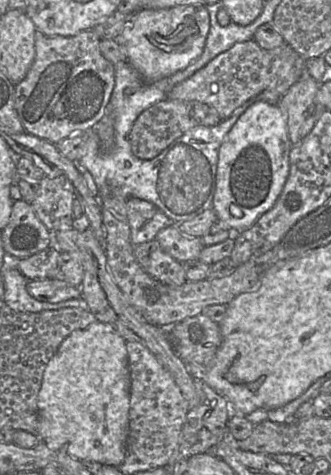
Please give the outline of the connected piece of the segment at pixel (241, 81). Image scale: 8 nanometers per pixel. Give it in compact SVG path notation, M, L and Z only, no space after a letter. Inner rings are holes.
M254 40L235 43L230 49L214 57L192 76L176 85L167 99L198 101L215 108L222 120L245 102L266 90L276 91L281 96L306 74L306 59L290 45L266 50Z

